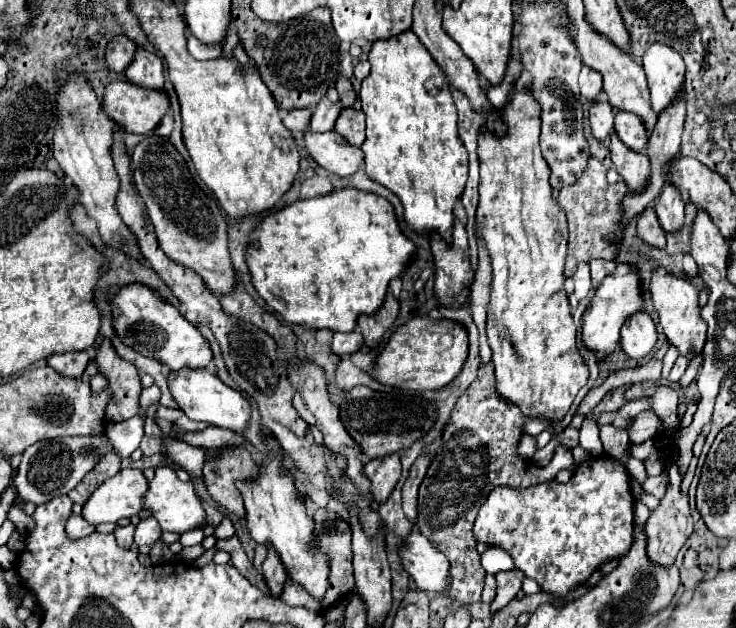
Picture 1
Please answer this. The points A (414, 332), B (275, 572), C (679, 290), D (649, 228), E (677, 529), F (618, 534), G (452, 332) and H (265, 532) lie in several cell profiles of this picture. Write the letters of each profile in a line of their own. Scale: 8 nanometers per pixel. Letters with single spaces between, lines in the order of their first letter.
A G
B
C
D
E
F
H

